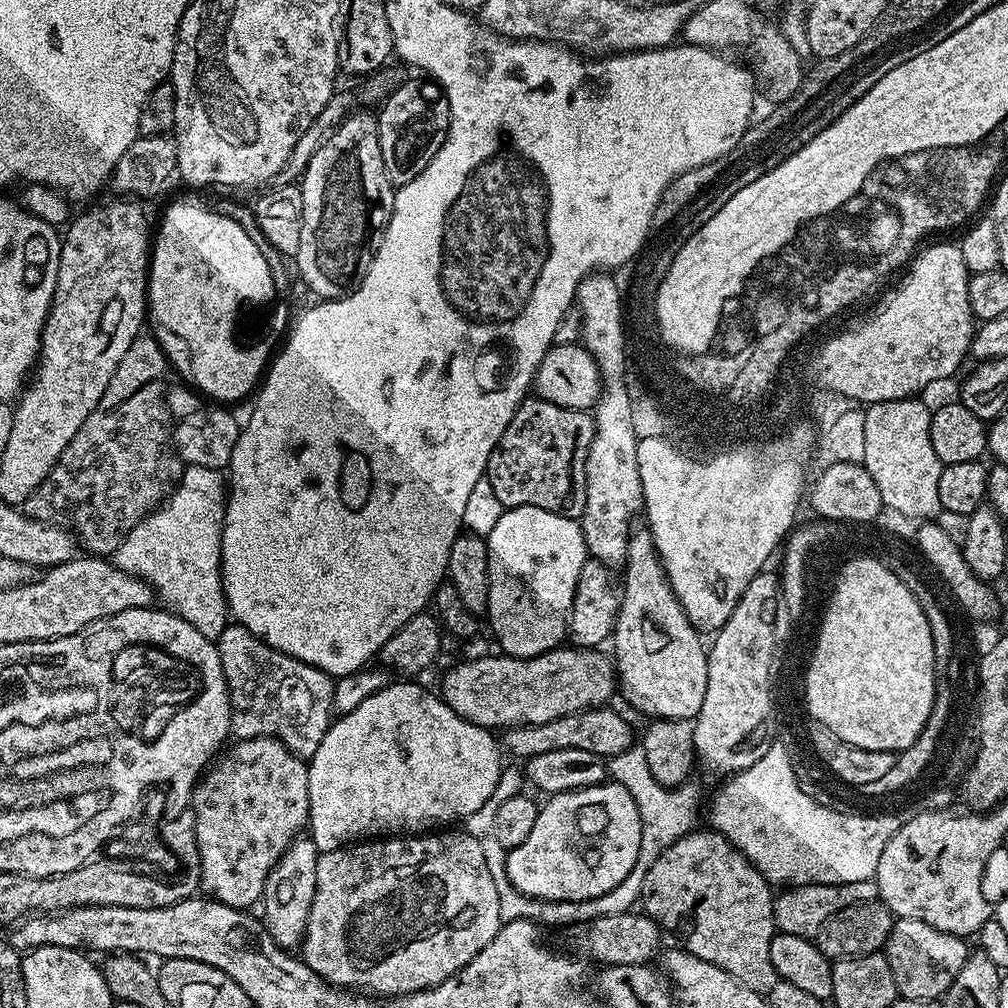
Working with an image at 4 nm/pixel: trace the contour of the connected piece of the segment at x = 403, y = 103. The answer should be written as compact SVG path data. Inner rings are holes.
M420 79L424 80L408 80L401 86L401 88L393 87L391 91L389 91L386 99L383 101L382 107L384 107L384 109L382 109L381 112L378 112L380 145L382 146L382 162L386 166L388 179L396 186L410 182L414 178L418 178L418 174L422 174L422 170L426 170L426 166L430 166L430 162L434 158L434 154L438 154L438 150L442 146L442 142L446 142L446 134L448 133L448 127L450 126L450 106L448 105L448 99L444 97L444 91L441 90L439 84L433 82L431 79Z

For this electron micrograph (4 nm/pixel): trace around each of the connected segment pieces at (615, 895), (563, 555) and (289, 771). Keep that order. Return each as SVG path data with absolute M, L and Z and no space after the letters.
M633 746L622 754L611 757L606 764L606 772L615 783L621 784L630 790L630 798L638 806L638 814L642 818L642 846L638 850L638 862L634 862L634 870L614 886L606 894L593 900L535 900L532 896L522 894L510 882L504 865L505 855L495 849L487 849L487 865L490 866L490 878L494 878L494 886L498 890L501 921L532 920L538 926L544 924L564 924L575 926L594 918L613 916L623 912L631 912L640 904L642 894L642 881L646 878L646 870L658 862L658 858L674 842L693 831L696 820L696 792L691 788L691 783L685 782L678 788L667 788L658 783L654 774L650 774L650 766L646 762L643 747Z
M538 506L505 508L502 518L498 518L494 530L490 530L486 539L490 578L486 624L488 620L497 642L500 643L499 651L505 656L530 658L561 647L568 635L568 615L574 602L574 590L578 586L582 566L590 558L579 523L569 516L542 510Z
M259 736L249 740L236 740L231 746L225 747L215 757L214 763L201 775L197 785L192 789L190 810L196 815L196 841L198 842L198 854L200 855L200 888L211 899L222 902L231 908L248 910L255 900L261 899L264 894L264 883L270 870L280 862L282 854L305 831L310 810L310 778L308 777L308 765L301 757L293 752L275 736Z

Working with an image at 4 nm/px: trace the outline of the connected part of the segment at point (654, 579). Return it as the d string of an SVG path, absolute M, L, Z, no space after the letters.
M640 526L633 531L628 538L628 556L622 561L622 569L624 568L624 584L622 580L622 591L620 597L620 612L616 615L616 626L612 629L610 644L616 647L614 651L614 663L616 666L616 678L618 681L619 695L624 695L624 700L636 712L641 712L642 715L648 716L652 720L686 720L689 722L695 721L698 713L702 710L702 701L706 699L706 678L708 677L708 648L702 641L701 633L696 631L686 618L686 614L682 610L682 606L678 602L678 598L674 594L674 590L668 584L668 576L664 573L664 563L660 561L660 555L656 553L654 546L654 538L647 527Z

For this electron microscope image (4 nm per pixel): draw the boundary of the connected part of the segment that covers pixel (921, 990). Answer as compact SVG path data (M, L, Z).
M897 919L882 949L890 974L894 974L897 993L906 1000L939 1001L966 962L970 948L964 944L967 943L961 937L934 930L934 926L926 926L926 922Z

